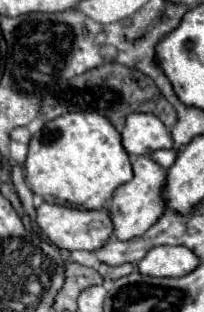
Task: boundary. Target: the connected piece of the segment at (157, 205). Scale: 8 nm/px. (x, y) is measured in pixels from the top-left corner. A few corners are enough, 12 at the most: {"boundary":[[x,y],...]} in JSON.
{"boundary":[[150,155],[106,205],[112,235],[140,237],[166,209],[166,169]]}

